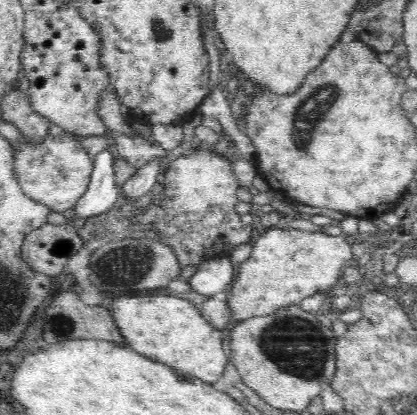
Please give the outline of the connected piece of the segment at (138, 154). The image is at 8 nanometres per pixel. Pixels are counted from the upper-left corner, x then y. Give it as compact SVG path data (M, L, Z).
M107 130L105 136L110 140L110 143L115 144L118 156L137 167L137 170L150 160L163 157L167 153L159 143L150 143L148 139L141 136L131 137L127 133L112 130Z

